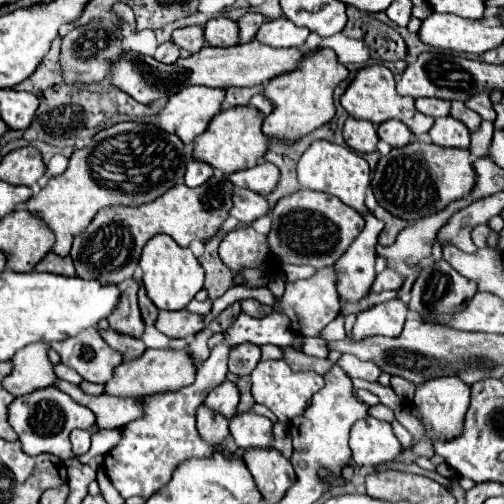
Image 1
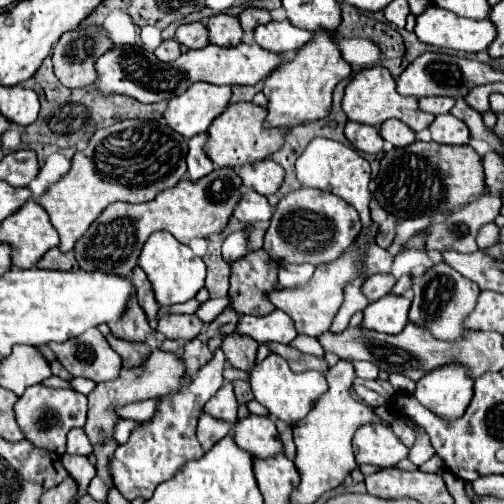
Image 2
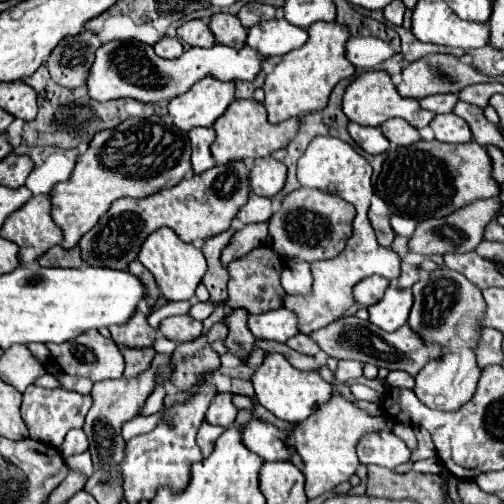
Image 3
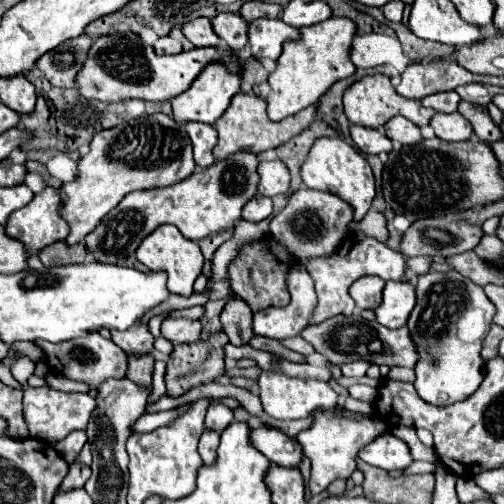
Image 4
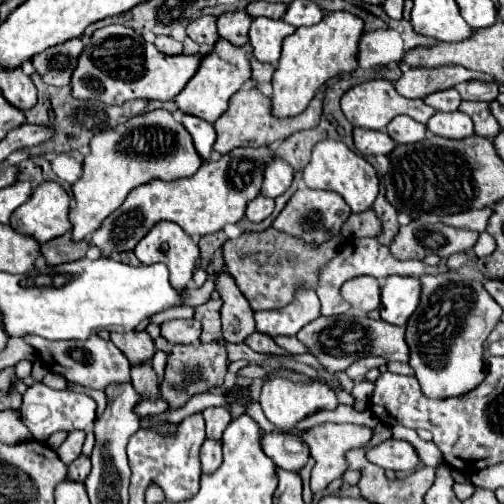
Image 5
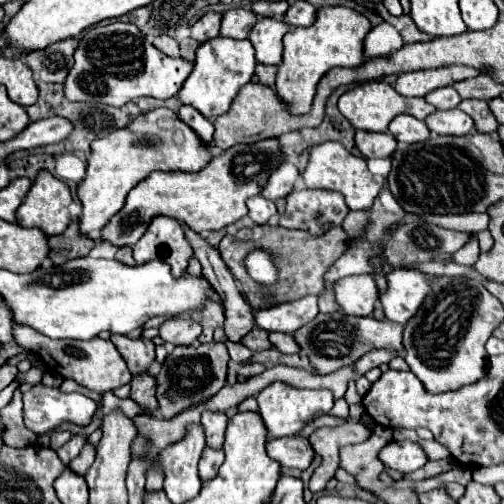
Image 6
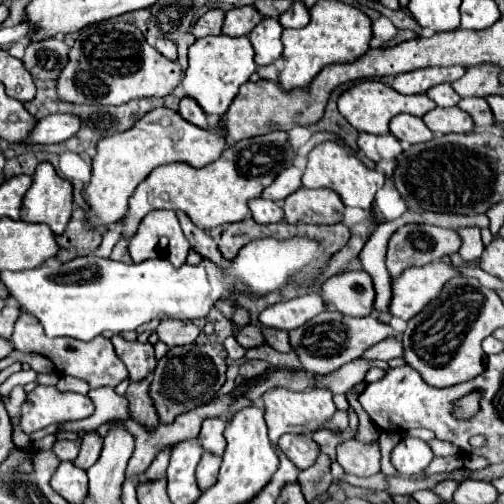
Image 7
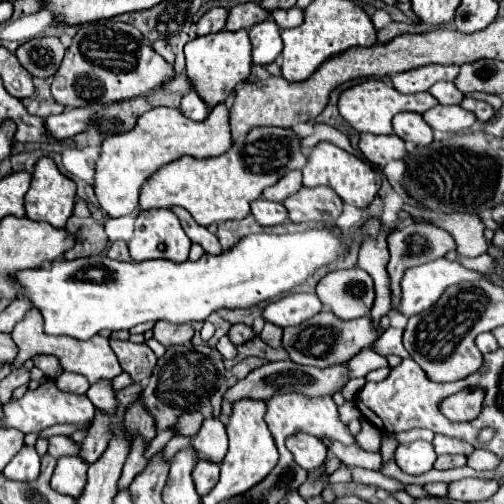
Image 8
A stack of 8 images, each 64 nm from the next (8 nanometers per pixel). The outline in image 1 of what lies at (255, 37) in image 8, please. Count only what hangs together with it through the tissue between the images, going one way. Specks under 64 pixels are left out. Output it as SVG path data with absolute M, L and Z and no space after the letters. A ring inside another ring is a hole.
M284 18L268 20L264 26L260 26L256 40L272 48L300 48L306 42L308 34L310 34L308 28L294 26L288 18Z

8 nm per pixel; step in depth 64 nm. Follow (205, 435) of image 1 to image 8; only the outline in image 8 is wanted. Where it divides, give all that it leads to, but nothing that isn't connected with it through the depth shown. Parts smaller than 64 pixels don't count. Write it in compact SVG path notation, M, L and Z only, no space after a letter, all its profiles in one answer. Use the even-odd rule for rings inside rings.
M200 460L194 466L194 472L192 472L196 492L200 496L206 496L218 484L218 474L220 474L220 466L218 464L212 464L208 460Z

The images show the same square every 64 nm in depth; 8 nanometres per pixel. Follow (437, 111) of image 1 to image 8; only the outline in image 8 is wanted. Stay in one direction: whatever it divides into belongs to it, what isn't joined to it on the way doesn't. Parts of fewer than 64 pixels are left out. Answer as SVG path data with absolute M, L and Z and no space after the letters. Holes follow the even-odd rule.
M436 82L430 90L428 90L440 104L460 104L464 94L452 84L452 82Z

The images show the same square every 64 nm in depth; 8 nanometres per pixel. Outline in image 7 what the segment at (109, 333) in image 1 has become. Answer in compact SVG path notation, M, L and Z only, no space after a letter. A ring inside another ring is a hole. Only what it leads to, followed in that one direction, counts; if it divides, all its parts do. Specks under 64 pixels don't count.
M150 380L130 382L126 398L130 404L130 418L152 432L158 426L158 416L156 416L156 410L152 408L152 400L148 396L148 384L150 384Z

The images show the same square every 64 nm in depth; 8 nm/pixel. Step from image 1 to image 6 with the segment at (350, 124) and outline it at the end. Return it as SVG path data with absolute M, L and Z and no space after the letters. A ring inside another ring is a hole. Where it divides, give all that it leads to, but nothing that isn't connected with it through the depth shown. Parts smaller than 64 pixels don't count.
M356 132L356 146L364 158L390 158L396 152L396 138L390 132Z

